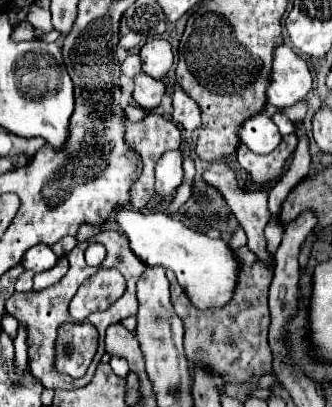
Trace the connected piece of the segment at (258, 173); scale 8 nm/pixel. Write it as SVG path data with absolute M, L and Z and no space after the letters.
M293 133L283 137L279 147L269 155L255 155L253 151L249 151L247 145L241 143L237 149L237 159L239 159L239 165L253 177L257 185L267 185L277 175L281 175L287 155L291 155L295 147L297 147L297 137Z

